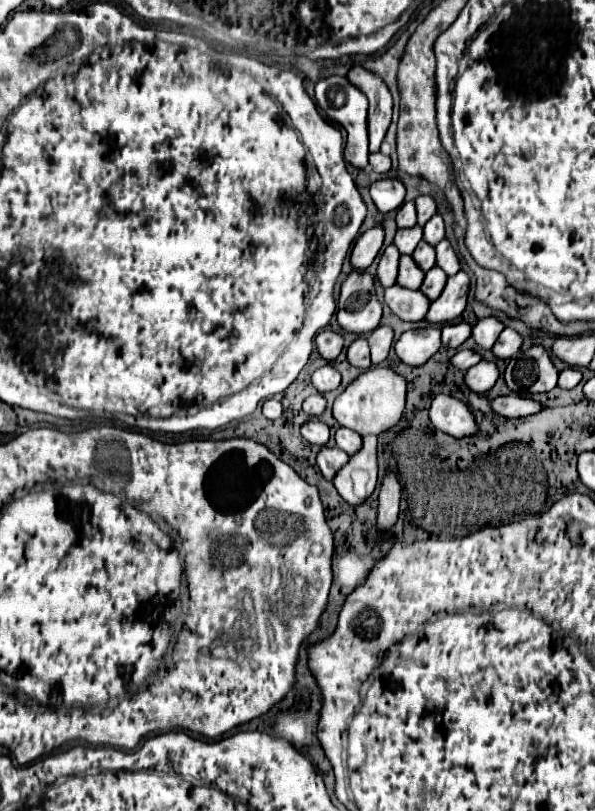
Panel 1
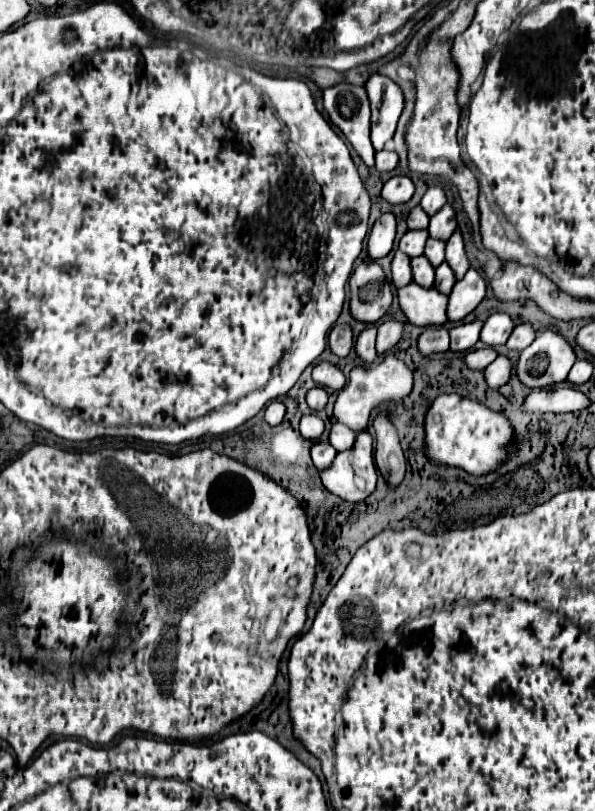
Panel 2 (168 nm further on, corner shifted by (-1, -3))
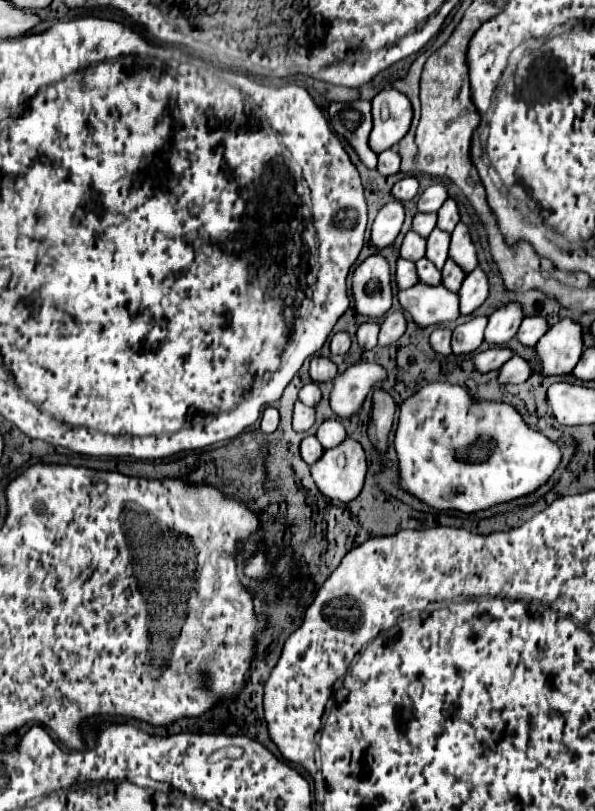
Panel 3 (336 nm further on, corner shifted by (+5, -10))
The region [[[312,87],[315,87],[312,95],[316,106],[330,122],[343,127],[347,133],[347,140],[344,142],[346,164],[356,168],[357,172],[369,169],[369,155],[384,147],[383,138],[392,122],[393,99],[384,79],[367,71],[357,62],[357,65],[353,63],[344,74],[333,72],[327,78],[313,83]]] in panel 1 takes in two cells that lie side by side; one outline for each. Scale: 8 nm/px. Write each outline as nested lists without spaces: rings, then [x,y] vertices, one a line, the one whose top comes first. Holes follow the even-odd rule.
[[[353,63],[345,73],[354,87],[363,92],[368,101],[368,149],[370,153],[379,152],[385,142],[385,132],[392,122],[393,99],[382,77],[374,75],[361,66]]]
[[[333,72],[327,78],[322,78],[320,81],[313,83],[312,87],[315,87],[315,93],[312,91],[312,95],[316,106],[318,106],[330,122],[336,124],[338,127],[343,127],[347,133],[347,140],[344,142],[346,164],[351,168],[356,168],[357,172],[360,172],[361,169],[369,169],[368,101],[366,96],[363,95],[363,92],[359,91],[358,87],[354,87],[354,84],[350,80],[347,80],[343,73]]]

